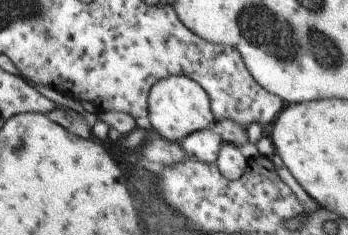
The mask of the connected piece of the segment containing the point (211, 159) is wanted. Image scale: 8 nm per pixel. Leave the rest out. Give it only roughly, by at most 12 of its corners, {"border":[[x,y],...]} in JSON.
{"border":[[206,128],[180,143],[188,159],[216,164],[224,142]]}

